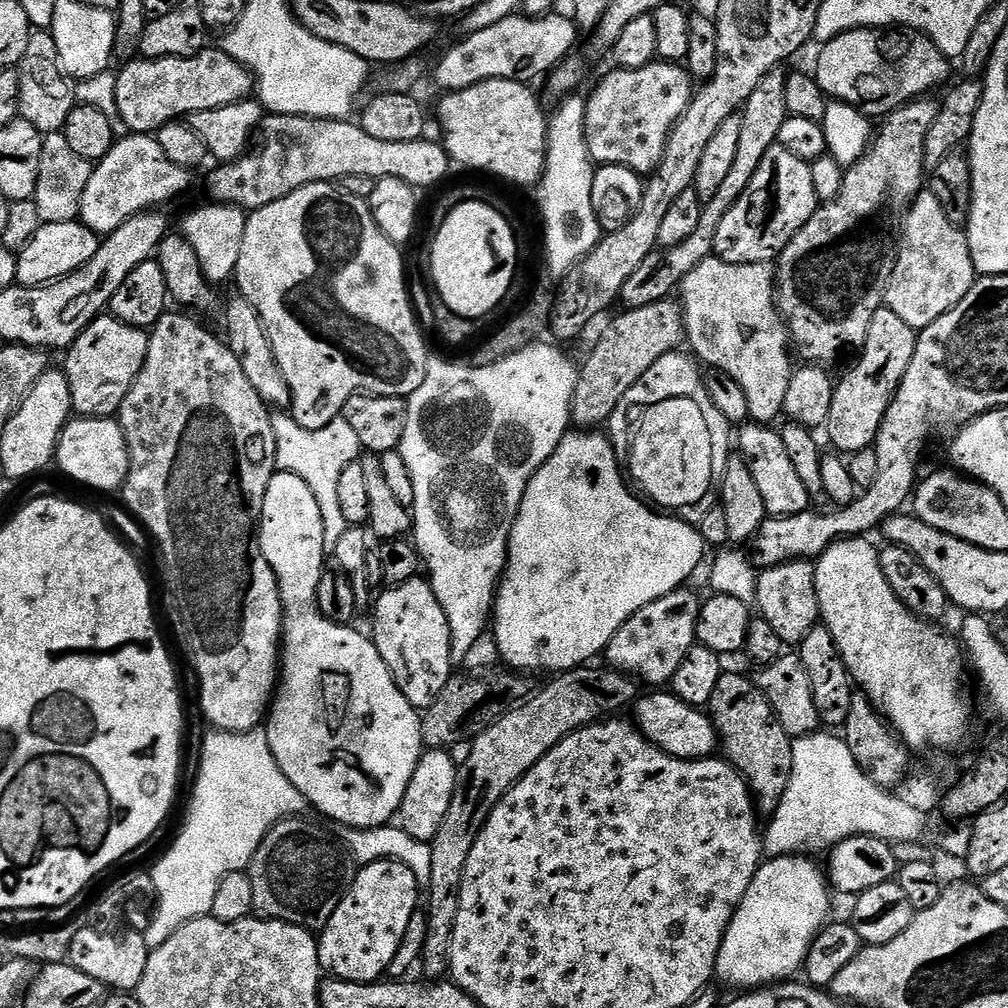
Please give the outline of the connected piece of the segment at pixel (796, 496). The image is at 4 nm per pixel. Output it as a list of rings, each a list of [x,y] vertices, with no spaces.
[[[755,422],[743,425],[738,432],[738,452],[750,466],[754,482],[758,482],[758,491],[762,494],[762,502],[766,502],[769,517],[797,516],[809,511],[806,486],[802,486],[802,481],[794,470],[794,462],[790,462],[786,446],[782,446],[782,438],[775,427],[761,426]]]

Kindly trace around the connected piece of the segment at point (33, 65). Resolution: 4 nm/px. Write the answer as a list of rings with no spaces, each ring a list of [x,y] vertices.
[[[33,31],[28,43],[28,52],[21,58],[18,71],[20,74],[19,115],[26,122],[33,124],[41,134],[61,131],[66,118],[70,118],[72,109],[76,107],[78,101],[73,81],[60,65],[51,31]]]

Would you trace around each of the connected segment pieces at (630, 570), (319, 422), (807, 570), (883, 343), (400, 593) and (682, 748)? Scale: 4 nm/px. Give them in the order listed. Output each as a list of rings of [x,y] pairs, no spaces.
[[[596,430],[569,431],[554,450],[554,454],[550,454],[548,461],[537,470],[534,478],[530,478],[530,482],[526,486],[526,494],[522,498],[522,506],[518,510],[512,533],[508,539],[508,563],[504,565],[504,575],[500,577],[494,605],[494,633],[500,651],[500,659],[509,669],[520,674],[533,674],[532,672],[559,674],[595,661],[592,659],[599,652],[601,655],[607,649],[610,638],[614,638],[614,634],[618,634],[620,627],[630,617],[638,614],[638,610],[642,610],[642,606],[650,606],[650,602],[675,592],[677,588],[685,587],[689,583],[687,580],[695,574],[696,567],[703,562],[706,545],[700,536],[699,527],[695,523],[681,520],[675,515],[665,514],[663,511],[649,506],[633,491],[630,484],[630,489],[628,489],[627,483],[629,484],[629,481],[620,467],[620,460],[616,457],[612,441],[608,439],[607,435]]]
[[[332,182],[311,184],[294,190],[294,194],[286,194],[286,198],[278,198],[278,202],[270,202],[270,206],[262,206],[251,213],[246,222],[246,234],[242,238],[242,254],[238,258],[234,284],[237,284],[239,295],[244,296],[258,310],[262,322],[266,326],[266,334],[270,338],[270,346],[274,350],[274,358],[282,370],[282,378],[286,378],[286,386],[290,386],[292,406],[290,414],[306,430],[318,430],[343,413],[346,402],[351,396],[368,393],[374,396],[403,396],[411,398],[414,390],[422,386],[426,378],[430,353],[424,345],[424,336],[420,333],[420,324],[416,321],[416,312],[412,309],[412,300],[408,297],[408,284],[404,281],[404,260],[400,257],[401,249],[378,226],[368,201],[344,191],[343,187]]]
[[[791,560],[765,568],[756,577],[755,607],[786,646],[799,646],[810,630],[821,623],[820,603],[816,589],[816,565],[811,560]]]
[[[885,306],[876,311],[874,322],[870,322],[868,337],[858,356],[860,361],[856,368],[850,369],[838,380],[834,402],[830,402],[826,433],[828,432],[829,442],[837,448],[833,448],[837,453],[861,452],[875,445],[886,418],[886,410],[910,366],[910,358],[914,358],[917,335],[917,329],[906,326],[906,322],[902,322],[902,318],[894,314],[894,310]]]
[[[417,578],[385,587],[385,592],[375,597],[374,607],[371,609],[372,632],[370,631],[370,639],[375,644],[378,654],[382,654],[382,662],[386,662],[398,690],[419,710],[427,710],[436,701],[438,694],[442,694],[446,682],[454,675],[450,622],[446,622],[446,610],[442,610],[431,583],[423,579]]]
[[[652,690],[649,696],[641,695],[634,705],[634,723],[640,729],[640,733],[654,746],[658,746],[666,754],[670,754],[679,760],[707,760],[717,751],[718,737],[716,726],[712,722],[711,715],[707,711],[692,708],[686,702],[682,702],[677,696],[668,690]]]

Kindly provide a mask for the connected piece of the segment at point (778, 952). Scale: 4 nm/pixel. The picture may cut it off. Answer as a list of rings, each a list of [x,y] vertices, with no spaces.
[[[807,855],[799,856],[774,856],[765,859],[761,863],[759,870],[754,874],[754,882],[750,882],[750,890],[746,890],[746,898],[742,898],[742,902],[738,906],[738,910],[734,914],[734,918],[730,922],[730,926],[724,935],[722,946],[718,950],[718,958],[716,959],[716,976],[724,979],[726,983],[733,984],[734,987],[740,988],[736,990],[759,990],[765,986],[775,986],[781,982],[787,981],[789,978],[801,971],[804,967],[804,959],[810,950],[816,936],[820,933],[820,929],[829,923],[828,907],[831,906],[832,900],[828,897],[830,893],[830,881],[826,875],[825,869],[815,864],[815,859],[809,858]]]

